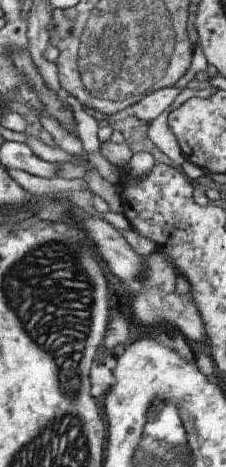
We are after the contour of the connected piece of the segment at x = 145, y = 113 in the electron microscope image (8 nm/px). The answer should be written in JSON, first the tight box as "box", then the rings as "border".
{"box":[132,87,181,123],"border":[[[166,87],[163,89],[155,88],[141,98],[135,104],[132,104],[133,116],[145,123],[151,123],[174,101],[175,97],[181,92],[178,88]]]}

